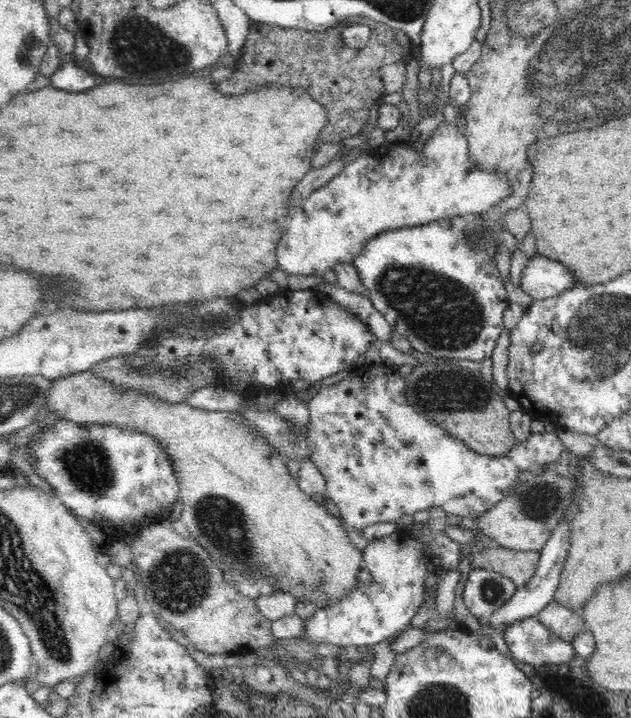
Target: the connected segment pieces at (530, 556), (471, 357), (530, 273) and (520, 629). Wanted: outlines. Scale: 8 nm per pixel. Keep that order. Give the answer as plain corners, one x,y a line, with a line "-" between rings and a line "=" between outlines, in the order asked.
500,546
486,547
479,554
473,556
471,568
490,570
506,578
510,578
516,588
525,587
536,574
540,564
540,552
521,552
=
476,215
456,216
428,224
397,228
396,230
381,232
367,240
362,252
359,252
358,256
353,258
352,263
357,268
362,284
366,286
366,291
368,291
367,297
371,300
374,308
384,315
384,318
393,330
396,330
398,334
402,334
410,341
413,350
422,353
426,352
438,359
462,359
468,362
480,363
481,360
490,358
492,350
496,346
496,339
505,328
502,323
502,316
509,304
508,292
506,292
504,280
500,277
500,271
496,262
497,258
503,256
504,250
506,250
506,247
502,244
502,239
498,237
501,231
504,231
504,227
500,228
498,232
491,230
487,226
487,220
479,218
479,215
477,217
=
540,254
525,264
521,274
521,290
532,299
544,300
578,286
574,275
558,262
=
536,615
517,621
504,630
504,639
513,659
524,668
562,664
576,656
571,643
546,629

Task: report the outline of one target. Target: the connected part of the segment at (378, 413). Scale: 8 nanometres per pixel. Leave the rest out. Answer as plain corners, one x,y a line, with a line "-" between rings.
352,367
351,372
345,378
336,384
319,388
312,400
308,402
308,409
310,409
310,422
307,428
308,445
312,449
311,460
320,469
320,472
325,478
326,496
332,500
332,503
336,504
336,507
340,509
340,515
344,523
350,527
362,531
364,528
374,524
386,524
388,522
397,523
404,515
414,515
415,512
430,510
430,508
440,508
447,512
447,514
455,515
456,517
463,517
469,519
478,519
485,512
490,511
495,505
498,505
506,496
509,496
513,490
514,480
518,478
520,472
526,472
526,470
544,469
551,465
556,465
560,459
562,450
565,449
562,441
558,438
555,432
552,433
532,433
521,444
514,445
507,454
498,456
488,456
478,454
473,450
470,450
466,446
466,443
462,440
455,438
451,434
448,434
441,426
438,426
435,422
430,422
426,416
418,414
411,406
410,402
406,400
406,390
404,390
404,382
402,382
398,371
390,373
387,368
381,370
380,367
357,368

